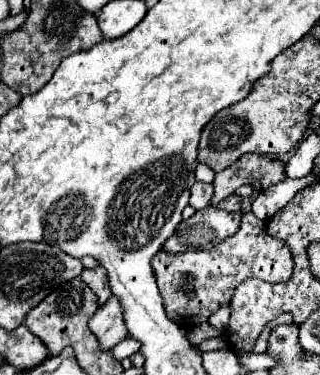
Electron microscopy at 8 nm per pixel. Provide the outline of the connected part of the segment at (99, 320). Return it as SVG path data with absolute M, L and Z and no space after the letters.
M115 295L105 305L101 305L97 313L89 319L89 329L99 339L101 349L113 349L123 337L129 335L123 321L121 303Z

